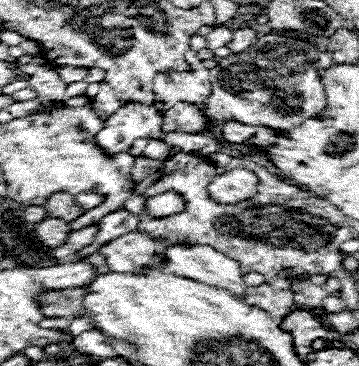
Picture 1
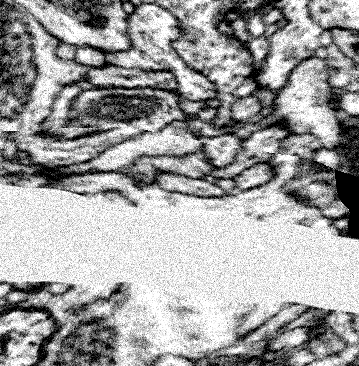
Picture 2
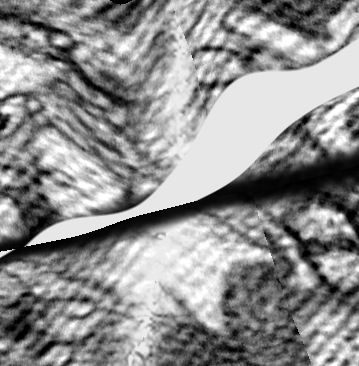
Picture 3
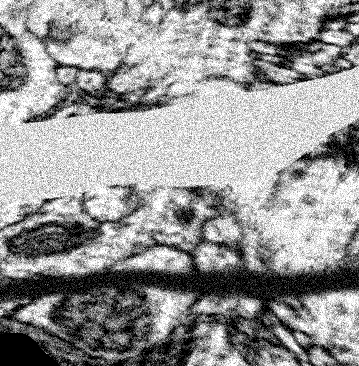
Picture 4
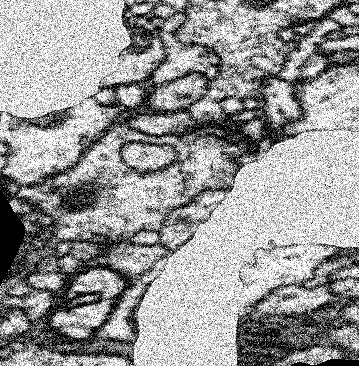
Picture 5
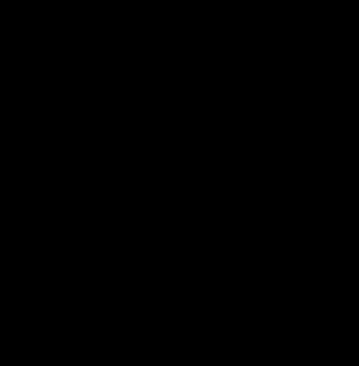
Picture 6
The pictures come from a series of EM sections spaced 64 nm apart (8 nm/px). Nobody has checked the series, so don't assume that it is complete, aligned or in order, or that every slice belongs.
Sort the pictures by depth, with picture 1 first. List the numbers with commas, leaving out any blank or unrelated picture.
1, 4, 5, 3, 2

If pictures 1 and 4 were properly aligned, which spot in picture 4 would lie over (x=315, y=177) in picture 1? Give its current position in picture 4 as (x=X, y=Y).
(x=20, y=109)

